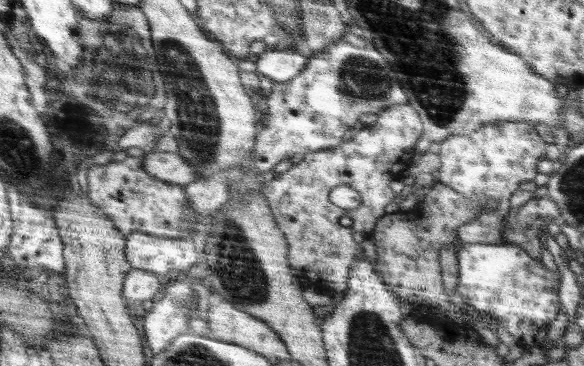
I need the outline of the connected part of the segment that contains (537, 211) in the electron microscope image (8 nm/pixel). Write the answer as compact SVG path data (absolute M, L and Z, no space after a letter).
M548 196L528 200L517 208L510 207L507 215L504 235L500 243L516 243L530 252L535 259L542 255L542 245L538 239L538 223L542 223L544 217L555 218L559 215L559 206L554 199Z

